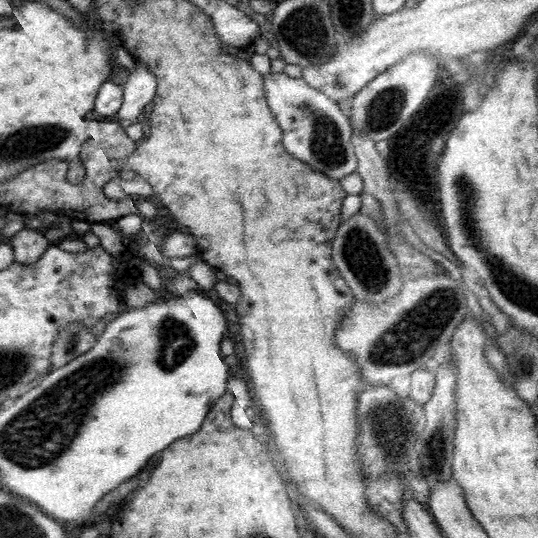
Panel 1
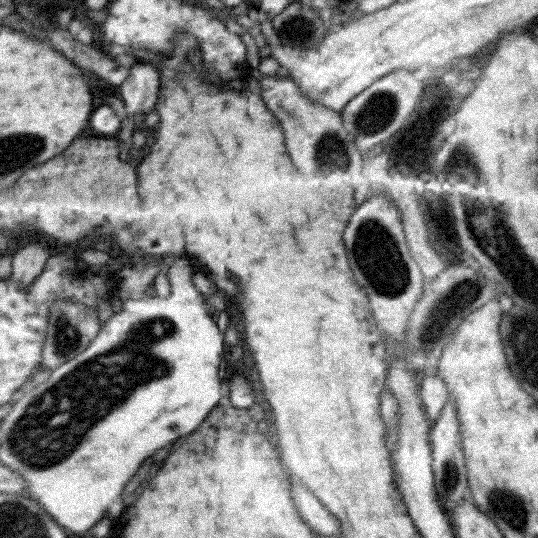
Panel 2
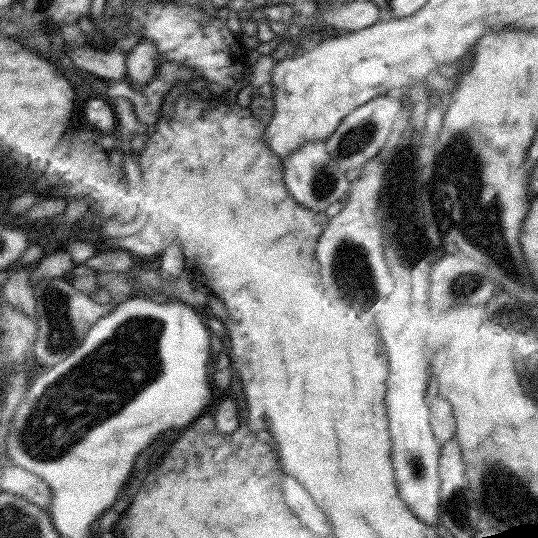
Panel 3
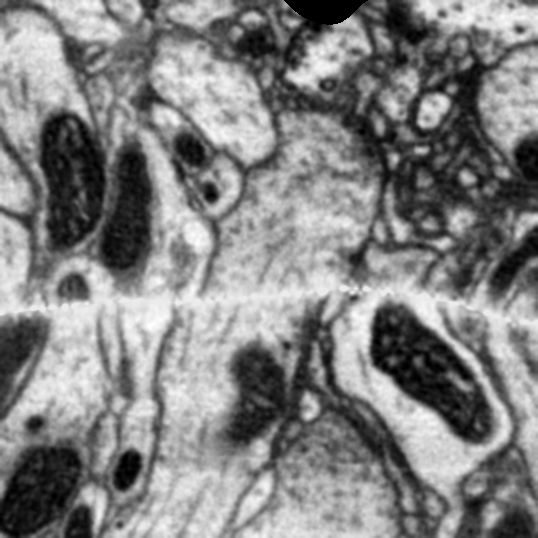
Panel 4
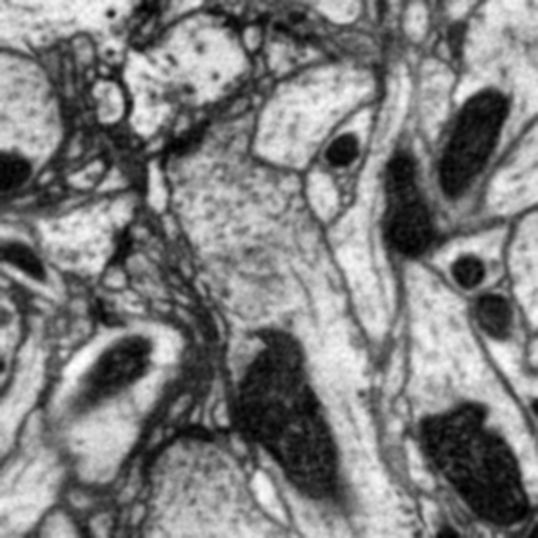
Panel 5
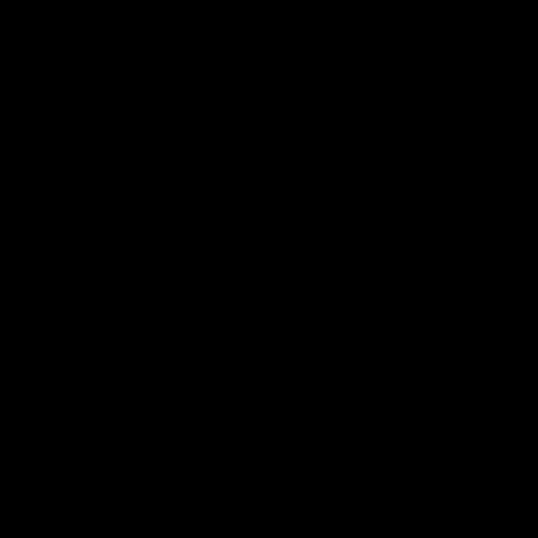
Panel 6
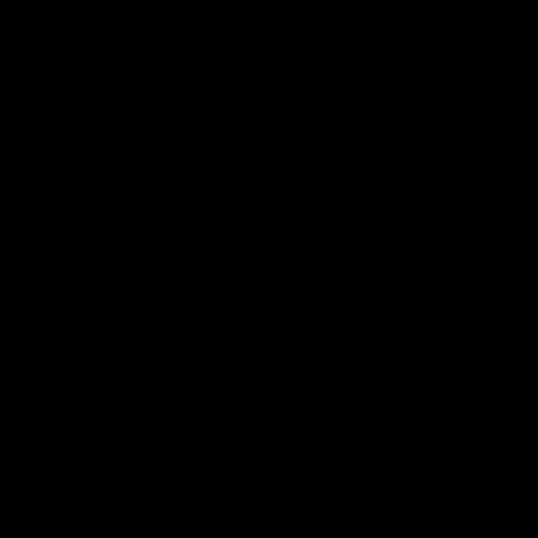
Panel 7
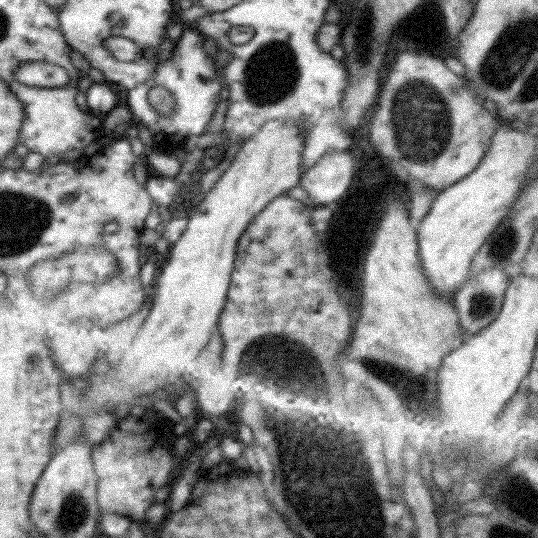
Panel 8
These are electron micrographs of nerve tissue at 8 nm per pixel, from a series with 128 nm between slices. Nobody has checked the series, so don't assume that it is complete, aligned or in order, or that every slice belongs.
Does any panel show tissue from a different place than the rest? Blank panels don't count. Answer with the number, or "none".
none

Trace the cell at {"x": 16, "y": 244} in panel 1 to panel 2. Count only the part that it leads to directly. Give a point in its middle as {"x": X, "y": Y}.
{"x": 29, "y": 262}

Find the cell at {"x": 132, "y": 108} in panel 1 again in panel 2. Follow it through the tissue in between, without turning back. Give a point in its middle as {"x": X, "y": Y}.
{"x": 141, "y": 92}

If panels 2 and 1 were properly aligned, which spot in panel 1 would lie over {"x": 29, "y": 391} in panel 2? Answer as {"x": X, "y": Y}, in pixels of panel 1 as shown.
{"x": 29, "y": 389}

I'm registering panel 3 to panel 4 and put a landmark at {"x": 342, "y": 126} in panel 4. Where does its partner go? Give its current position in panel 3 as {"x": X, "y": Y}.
{"x": 189, "y": 130}

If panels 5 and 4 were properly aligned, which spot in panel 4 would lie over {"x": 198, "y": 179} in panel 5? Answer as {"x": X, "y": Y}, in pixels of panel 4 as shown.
{"x": 343, "y": 187}

